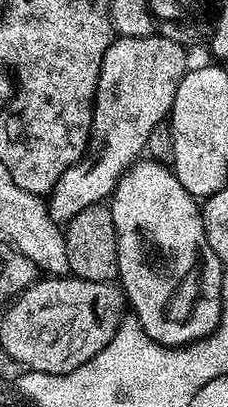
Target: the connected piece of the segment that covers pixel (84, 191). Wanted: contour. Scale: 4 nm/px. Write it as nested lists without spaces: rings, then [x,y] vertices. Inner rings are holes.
[[[153,34],[146,38],[130,38],[122,36],[113,39],[106,50],[102,70],[96,87],[96,100],[92,104],[92,125],[88,135],[88,151],[80,161],[66,170],[62,178],[52,188],[47,201],[52,219],[66,222],[78,214],[78,210],[86,210],[86,206],[105,203],[111,197],[117,181],[130,168],[133,162],[147,149],[150,130],[154,126],[165,123],[169,119],[174,102],[174,94],[178,90],[178,82],[182,82],[185,72],[189,71],[188,56],[185,45],[170,42],[170,38]]]

